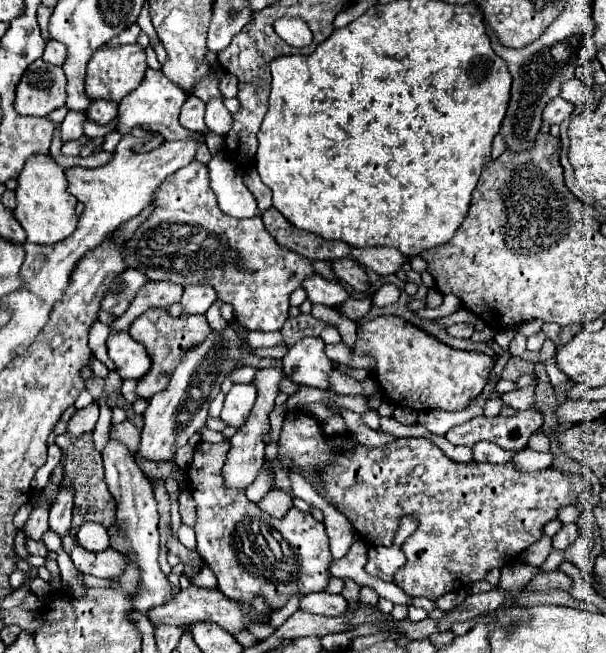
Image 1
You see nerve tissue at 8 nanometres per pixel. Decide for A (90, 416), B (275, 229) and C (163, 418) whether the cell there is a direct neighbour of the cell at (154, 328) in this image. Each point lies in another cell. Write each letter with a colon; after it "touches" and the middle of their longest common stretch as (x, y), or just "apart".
A: apart
B: apart
C: touches (178, 363)

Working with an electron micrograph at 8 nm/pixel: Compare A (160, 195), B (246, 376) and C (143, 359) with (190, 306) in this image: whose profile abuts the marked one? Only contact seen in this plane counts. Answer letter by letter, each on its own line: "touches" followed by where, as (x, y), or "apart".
A: touches (204, 284)
B: apart
C: apart

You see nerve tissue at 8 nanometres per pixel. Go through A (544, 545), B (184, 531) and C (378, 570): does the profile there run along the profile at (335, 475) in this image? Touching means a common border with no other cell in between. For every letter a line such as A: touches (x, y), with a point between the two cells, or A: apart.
A: touches (531, 544)
B: apart
C: touches (403, 564)

